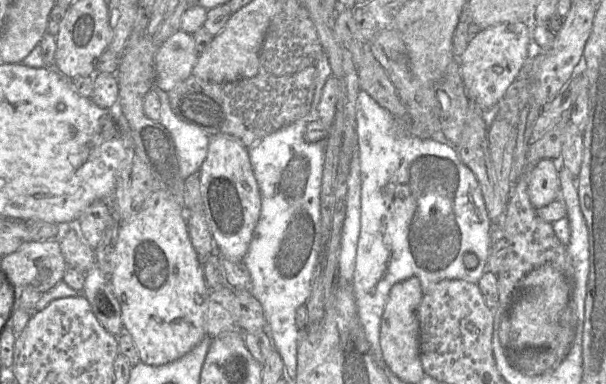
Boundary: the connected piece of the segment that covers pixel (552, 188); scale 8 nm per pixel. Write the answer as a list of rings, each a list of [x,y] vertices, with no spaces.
[[[552,159],[538,161],[529,172],[528,194],[535,209],[560,198],[560,177]]]

